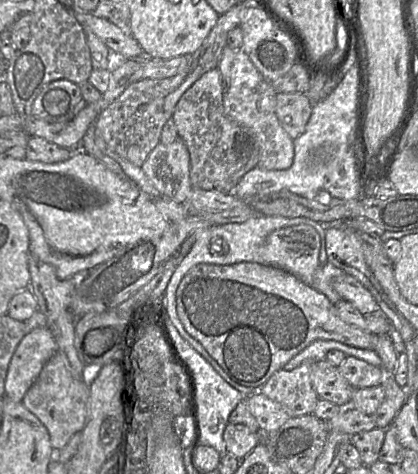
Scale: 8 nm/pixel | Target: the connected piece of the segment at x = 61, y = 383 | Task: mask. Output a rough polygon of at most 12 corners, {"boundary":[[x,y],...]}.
{"boundary":[[57,350],[22,403],[59,450],[84,428],[89,385]]}

